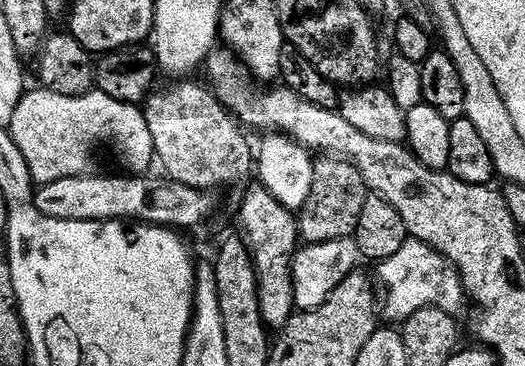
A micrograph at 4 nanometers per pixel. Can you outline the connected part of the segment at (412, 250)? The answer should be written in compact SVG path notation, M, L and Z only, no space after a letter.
M404 240L394 254L389 258L379 261L377 265L377 279L387 287L382 292L382 312L392 320L392 322L403 322L407 316L414 314L414 310L422 310L422 306L436 304L442 310L453 314L460 314L464 304L466 308L466 293L460 276L456 273L456 265L451 264L438 250L426 246L426 242Z

